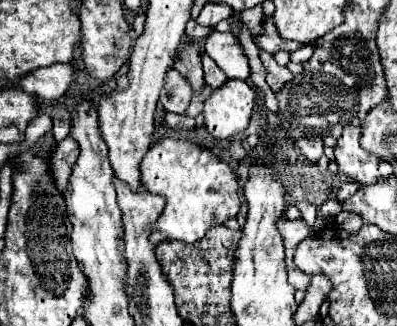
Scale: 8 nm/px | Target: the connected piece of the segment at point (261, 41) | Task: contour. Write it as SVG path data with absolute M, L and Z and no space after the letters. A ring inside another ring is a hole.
M265 16L263 30L265 30L265 32L263 32L263 36L259 36L259 38L257 38L257 46L259 46L261 50L269 52L269 54L275 54L275 52L279 52L279 50L295 52L297 48L301 48L301 46L303 46L303 44L299 44L299 42L289 42L289 40L283 40L283 38L279 36L277 28L273 26L273 22L271 22L271 18L269 18L269 16Z

